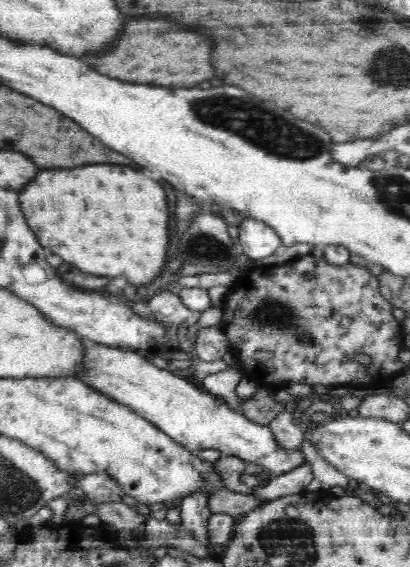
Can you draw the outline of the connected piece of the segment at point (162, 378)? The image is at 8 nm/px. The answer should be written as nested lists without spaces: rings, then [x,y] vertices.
[[[96,344],[90,348],[88,359],[94,361],[94,367],[84,378],[85,385],[127,405],[135,414],[142,415],[147,422],[154,423],[159,430],[187,448],[218,449],[225,456],[262,465],[275,477],[307,462],[300,448],[283,448],[268,426],[258,425],[238,411],[231,411],[227,403],[219,403],[220,399],[214,394],[195,389],[191,383],[187,383],[187,379],[155,367],[138,353]]]

